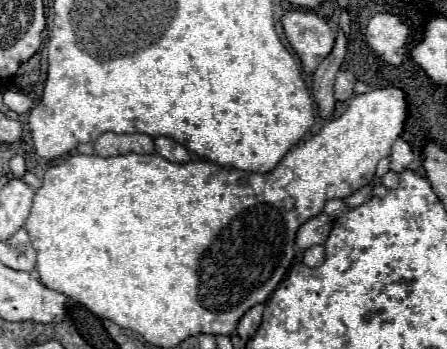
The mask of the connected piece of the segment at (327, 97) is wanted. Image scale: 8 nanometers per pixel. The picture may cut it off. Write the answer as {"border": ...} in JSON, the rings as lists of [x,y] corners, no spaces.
{"border":[[[338,29],[332,53],[314,71],[312,95],[318,103],[318,109],[320,109],[322,117],[328,117],[334,109],[334,103],[336,103],[336,99],[334,99],[334,79],[340,71],[344,55],[346,55],[346,35],[344,35],[342,29]]]}

